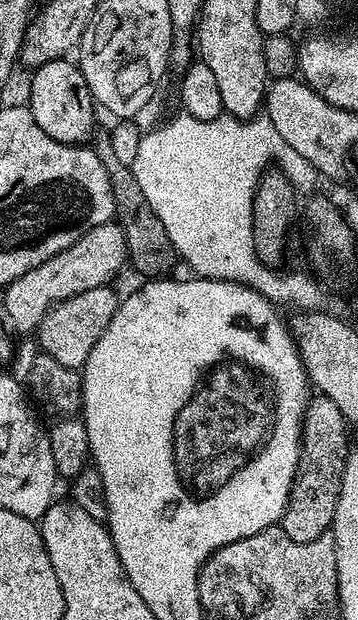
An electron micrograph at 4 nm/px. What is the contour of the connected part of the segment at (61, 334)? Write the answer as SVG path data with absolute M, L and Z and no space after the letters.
M109 285L92 288L53 306L43 316L36 331L36 339L42 345L39 346L41 353L52 356L52 360L64 364L64 368L81 371L88 360L88 352L92 352L96 340L100 340L104 328L108 328L112 316L118 310L119 295L114 295L110 289Z

